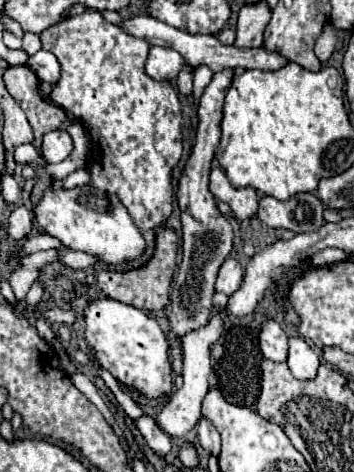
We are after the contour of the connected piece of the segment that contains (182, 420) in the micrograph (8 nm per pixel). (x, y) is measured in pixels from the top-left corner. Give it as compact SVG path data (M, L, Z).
M216 313L202 329L196 329L194 333L188 333L186 339L184 339L184 373L182 373L184 385L178 391L174 391L170 401L166 401L162 411L154 417L154 423L164 433L168 433L170 437L184 437L184 435L188 435L196 427L200 417L202 417L200 407L202 407L202 401L204 401L204 397L208 393L208 375L212 371L208 347L212 347L218 341L220 335L222 335L222 319Z

